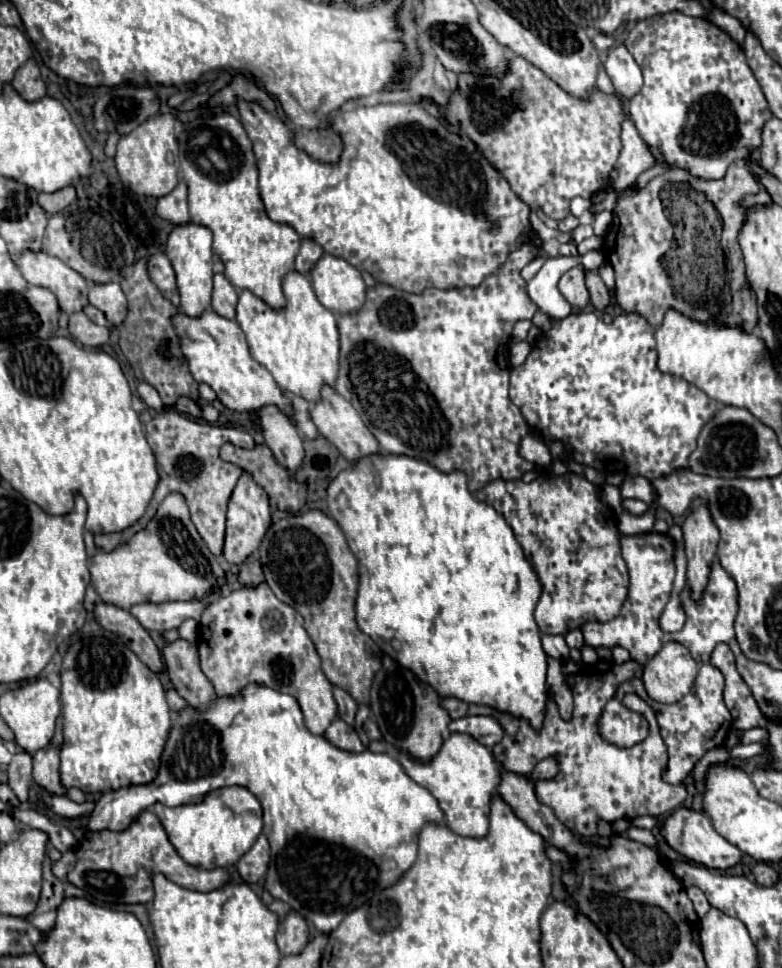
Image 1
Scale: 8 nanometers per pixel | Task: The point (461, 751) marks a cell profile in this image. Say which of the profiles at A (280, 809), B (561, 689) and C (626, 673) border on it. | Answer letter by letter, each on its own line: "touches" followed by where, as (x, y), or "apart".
A: touches (422, 786)
B: apart
C: touches (495, 759)

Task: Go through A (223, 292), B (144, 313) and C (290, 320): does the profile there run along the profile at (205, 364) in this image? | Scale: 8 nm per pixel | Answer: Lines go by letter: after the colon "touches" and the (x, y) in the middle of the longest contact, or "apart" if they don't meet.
A: touches (221, 315)
B: touches (181, 348)
C: touches (255, 359)

